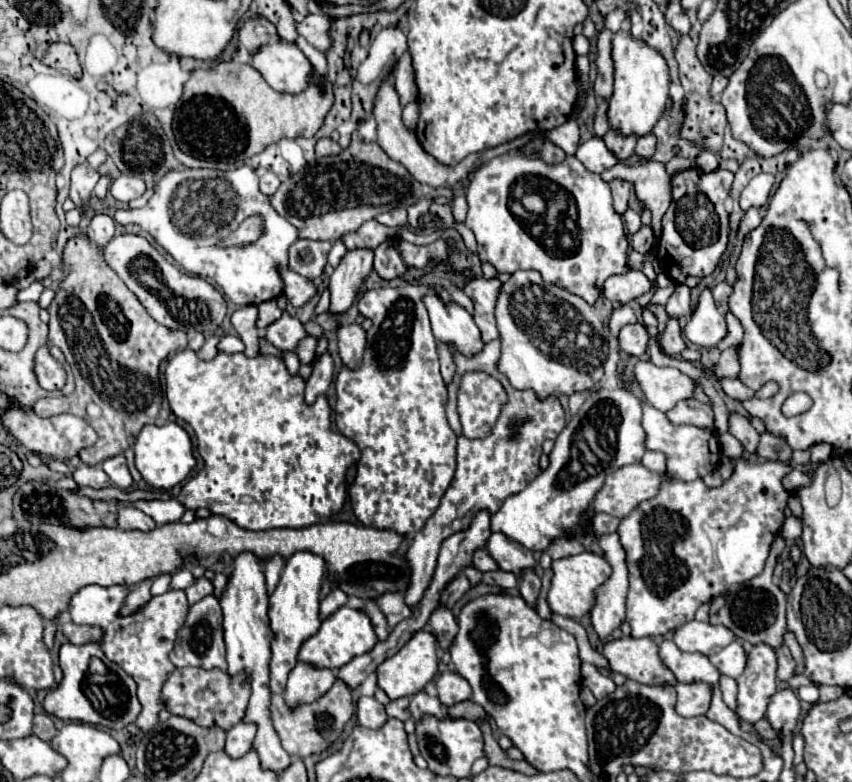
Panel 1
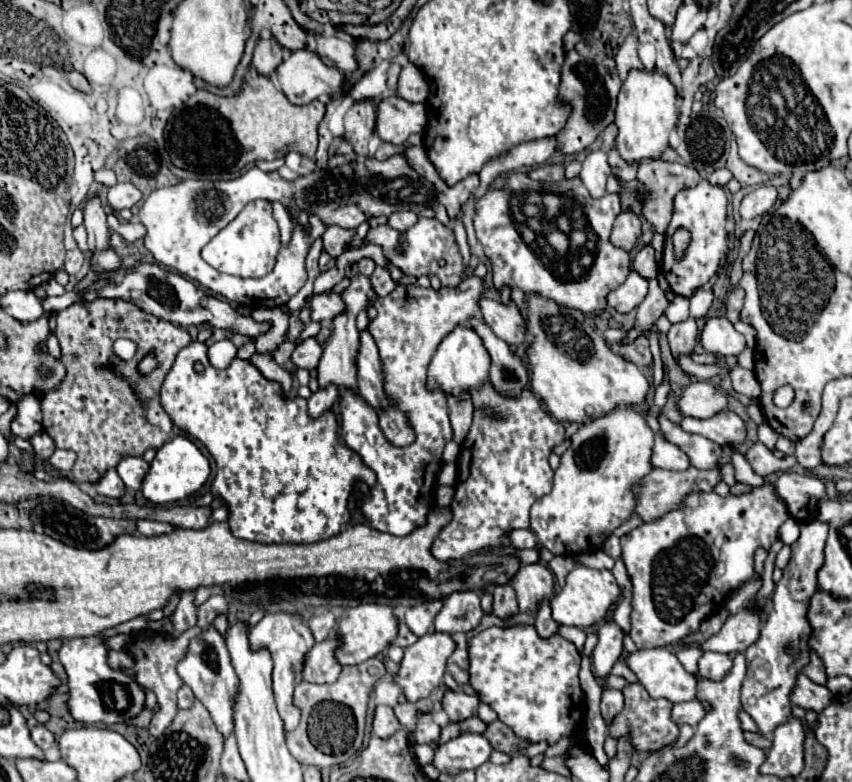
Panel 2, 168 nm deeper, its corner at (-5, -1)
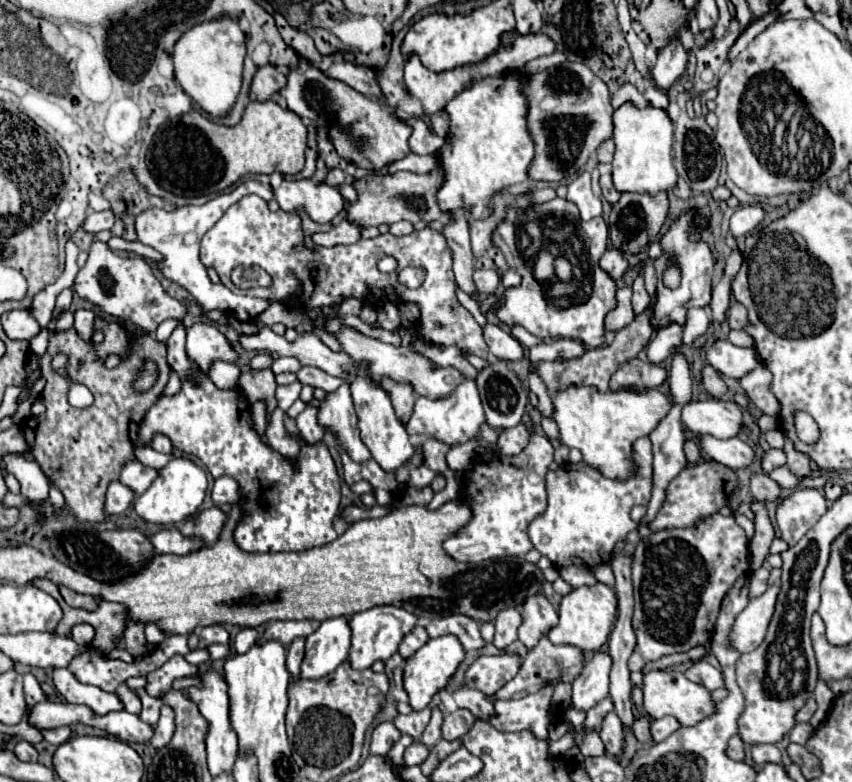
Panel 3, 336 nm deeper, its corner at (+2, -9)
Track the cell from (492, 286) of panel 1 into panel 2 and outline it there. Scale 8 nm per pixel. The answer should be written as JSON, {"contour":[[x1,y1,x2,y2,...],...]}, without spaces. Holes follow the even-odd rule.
{"contour":[[483,298,479,302,479,306,481,306,483,320,491,326,491,330,501,340,505,340,507,344,513,344,513,346,523,344,525,324,523,324,523,318,521,318,521,314,519,314,519,310,517,310,517,306,513,302,505,306,501,302]]}

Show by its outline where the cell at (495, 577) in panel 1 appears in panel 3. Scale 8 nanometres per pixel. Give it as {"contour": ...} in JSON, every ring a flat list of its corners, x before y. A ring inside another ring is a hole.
{"contour":[[504,608,504,610,500,610,496,620,494,620,494,626,496,626,494,646,504,650,510,642,514,642,518,638,518,634,516,634,516,630,520,626,520,612,518,612,518,608]]}

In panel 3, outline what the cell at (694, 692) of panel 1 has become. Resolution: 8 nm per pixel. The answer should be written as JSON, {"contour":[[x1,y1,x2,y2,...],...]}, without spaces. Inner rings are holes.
{"contour":[[664,716,660,720,654,720,652,722,652,736,654,736,654,742,662,742,666,740,672,732,676,732,682,724,674,718,674,716]]}

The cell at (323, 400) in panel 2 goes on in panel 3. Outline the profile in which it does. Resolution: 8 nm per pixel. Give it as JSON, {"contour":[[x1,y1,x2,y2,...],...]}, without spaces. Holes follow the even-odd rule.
{"contour":[[306,406,306,410,302,414,298,414,296,418,296,424,298,424,298,430,300,430,300,436,314,444,318,440,322,440,324,436,324,426,318,422,318,416,316,416,316,408,314,406]]}

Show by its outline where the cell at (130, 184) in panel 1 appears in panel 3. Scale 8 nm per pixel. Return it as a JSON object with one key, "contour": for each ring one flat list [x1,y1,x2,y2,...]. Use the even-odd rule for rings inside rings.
{"contour":[[102,210,102,212,90,212,88,218,84,220,84,230,86,232,102,232,114,226,114,212,112,210]]}

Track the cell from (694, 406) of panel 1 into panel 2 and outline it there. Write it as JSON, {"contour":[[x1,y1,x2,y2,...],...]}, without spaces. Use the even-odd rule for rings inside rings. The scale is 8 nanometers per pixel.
{"contour":[[725,410,713,418,707,418,707,420,697,420,697,418,687,416,687,418,683,418,681,428,685,432,705,436,705,438,717,442,719,446,733,446,733,448,743,444,745,436,747,436,747,428,745,428,743,420,729,410]]}

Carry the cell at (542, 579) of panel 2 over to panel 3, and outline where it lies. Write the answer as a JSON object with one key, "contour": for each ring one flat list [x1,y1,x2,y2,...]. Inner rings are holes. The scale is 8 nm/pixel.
{"contour":[[542,592,526,596,524,602,520,604,520,612,522,612,522,624,518,628,518,638,526,644,526,648,536,646,540,634,546,634,556,624,558,618,554,606]]}

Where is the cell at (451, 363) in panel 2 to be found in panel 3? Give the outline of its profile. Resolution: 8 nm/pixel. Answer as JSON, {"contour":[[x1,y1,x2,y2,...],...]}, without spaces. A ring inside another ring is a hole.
{"contour":[[466,378,444,398,426,398,426,396,418,396,416,406,414,406,414,414,410,418,410,422,406,424,408,434,428,434,434,436,436,440,442,440,446,444,462,444,470,438,476,436,476,430,480,428,480,424,484,422,484,410,482,410,482,402,480,402,480,394,476,388,476,380]]}

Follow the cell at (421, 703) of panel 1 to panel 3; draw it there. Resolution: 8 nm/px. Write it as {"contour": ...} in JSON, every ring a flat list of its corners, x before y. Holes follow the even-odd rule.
{"contour":[[414,742,406,748,404,752,404,764,406,766,412,766,412,764,422,764,424,758,428,758,428,752,430,748,424,744,424,742]]}

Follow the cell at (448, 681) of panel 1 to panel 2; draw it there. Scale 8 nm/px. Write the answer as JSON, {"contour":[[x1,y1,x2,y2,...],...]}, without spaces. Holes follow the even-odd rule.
{"contour":[[447,690,443,698,443,710,447,712,451,722,461,722,461,720,471,718,477,712,477,704,479,704,479,698,467,696,465,692]]}

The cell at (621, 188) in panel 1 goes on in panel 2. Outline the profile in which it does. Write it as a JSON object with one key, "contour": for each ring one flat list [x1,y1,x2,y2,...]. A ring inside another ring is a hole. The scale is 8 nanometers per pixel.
{"contour":[[621,212,615,220,615,226,611,230,611,242,613,246,619,246,621,250,631,252,637,246,637,240,641,236,641,220,633,212]]}

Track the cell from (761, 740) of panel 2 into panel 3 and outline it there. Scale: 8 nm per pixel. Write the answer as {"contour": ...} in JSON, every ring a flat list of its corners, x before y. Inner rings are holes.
{"contour":[[732,736,728,742,728,756,734,760,744,760,744,742,740,736]]}

